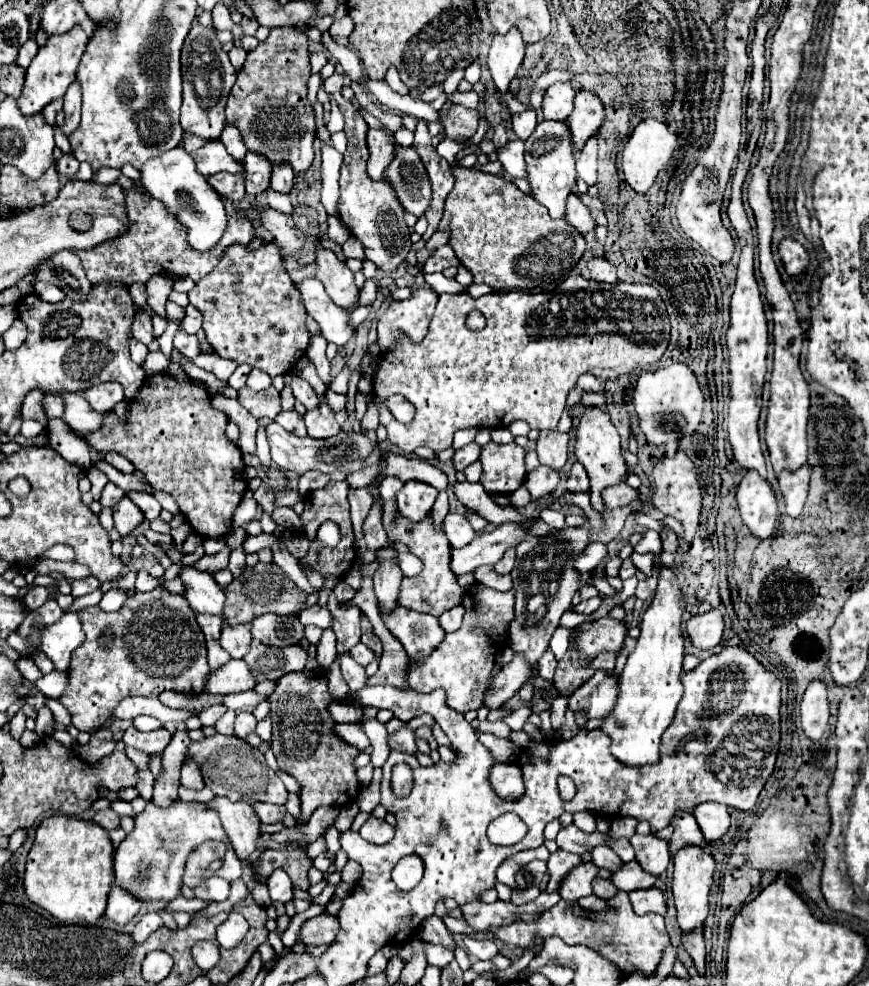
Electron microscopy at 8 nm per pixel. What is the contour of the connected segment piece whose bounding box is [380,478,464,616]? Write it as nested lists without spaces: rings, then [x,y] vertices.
[[[384,478],[380,484],[380,498],[382,498],[382,524],[388,534],[388,540],[392,542],[404,542],[408,550],[418,556],[424,562],[424,570],[416,578],[404,578],[400,588],[398,602],[404,608],[440,616],[446,610],[458,606],[462,602],[464,588],[458,584],[458,576],[450,570],[450,542],[446,534],[442,534],[442,526],[436,526],[432,520],[432,514],[426,514],[422,522],[410,522],[398,514],[398,506],[394,506],[394,498],[398,494],[398,480],[396,478]]]

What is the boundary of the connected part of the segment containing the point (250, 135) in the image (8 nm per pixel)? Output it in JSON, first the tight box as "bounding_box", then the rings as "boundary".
{"bounding_box":[226,26,314,172],"boundary":[[[282,26],[272,28],[270,36],[258,44],[256,50],[248,52],[242,72],[226,102],[226,120],[236,126],[248,146],[248,150],[264,154],[272,162],[290,162],[294,172],[310,168],[314,160],[314,110],[306,100],[306,82],[310,78],[308,58],[308,26]]]}

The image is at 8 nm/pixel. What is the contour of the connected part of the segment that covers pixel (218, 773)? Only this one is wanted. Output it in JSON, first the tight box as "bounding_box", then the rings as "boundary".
{"bounding_box":[188,734,288,806],"boundary":[[[216,734],[212,738],[204,738],[202,742],[194,742],[188,750],[188,758],[200,764],[204,782],[216,796],[226,796],[234,802],[270,802],[278,806],[286,804],[288,800],[286,786],[282,784],[278,774],[272,768],[268,768],[264,754],[238,736]]]}

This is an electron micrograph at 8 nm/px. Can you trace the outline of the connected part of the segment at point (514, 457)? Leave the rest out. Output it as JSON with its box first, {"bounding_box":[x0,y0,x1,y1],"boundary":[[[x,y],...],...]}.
{"bounding_box":[480,442,526,494],"boundary":[[[516,442],[512,444],[486,444],[480,454],[484,466],[480,484],[487,492],[508,494],[520,488],[526,478],[524,470],[524,448]]]}

